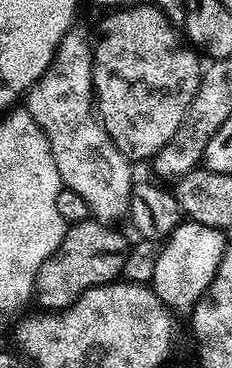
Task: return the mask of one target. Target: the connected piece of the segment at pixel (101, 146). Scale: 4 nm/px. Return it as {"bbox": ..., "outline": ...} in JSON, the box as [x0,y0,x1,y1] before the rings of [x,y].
{"bbox":[26,30,134,222],"outline":[[[73,30],[64,36],[56,49],[56,59],[46,74],[26,93],[26,110],[38,122],[50,142],[54,162],[63,187],[77,192],[88,203],[93,217],[101,222],[113,222],[129,215],[134,177],[133,165],[123,156],[120,147],[104,129],[94,107],[92,86],[92,50],[90,36]]]}

